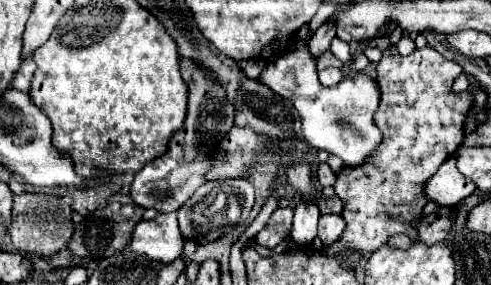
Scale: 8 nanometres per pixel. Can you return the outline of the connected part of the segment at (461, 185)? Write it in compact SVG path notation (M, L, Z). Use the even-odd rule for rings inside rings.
M447 159L445 165L441 165L441 169L427 181L425 197L429 197L429 201L437 201L439 205L457 205L465 197L473 195L475 189L473 181L457 173L455 159Z

